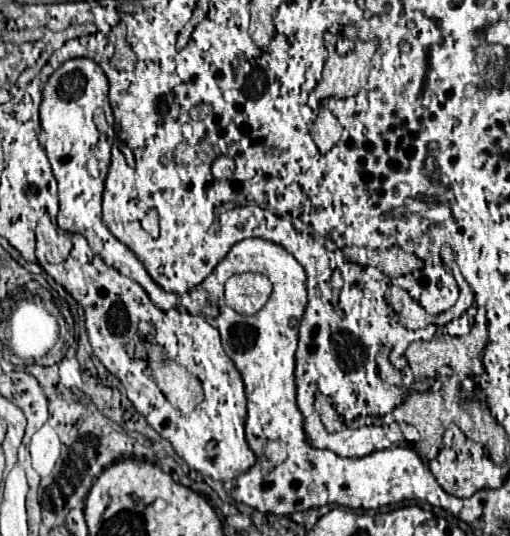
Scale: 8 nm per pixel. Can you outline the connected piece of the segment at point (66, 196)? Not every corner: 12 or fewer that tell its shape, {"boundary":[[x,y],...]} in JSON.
{"boundary":[[73,58],[47,80],[41,134],[59,228],[79,232],[157,304],[141,260],[101,220],[116,132],[109,82]]}

